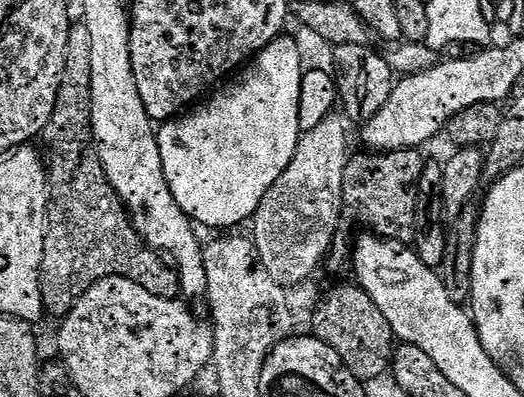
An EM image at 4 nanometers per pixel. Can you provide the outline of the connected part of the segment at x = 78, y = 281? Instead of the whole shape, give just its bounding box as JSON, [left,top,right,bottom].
[40,24,182,315]

